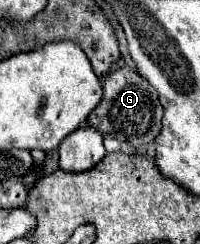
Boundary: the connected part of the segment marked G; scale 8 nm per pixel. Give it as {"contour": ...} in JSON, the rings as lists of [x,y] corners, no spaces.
{"contour":[[[119,67],[103,77],[103,91],[105,97],[99,107],[89,115],[87,123],[95,127],[103,135],[113,135],[115,139],[127,141],[135,149],[147,149],[161,131],[163,107],[159,103],[157,91],[143,79],[137,69]]]}

